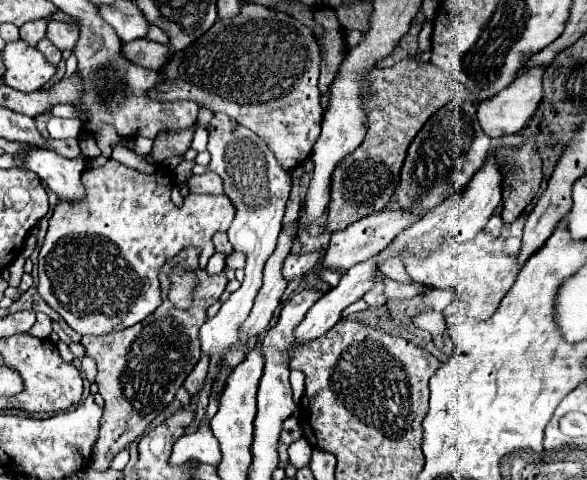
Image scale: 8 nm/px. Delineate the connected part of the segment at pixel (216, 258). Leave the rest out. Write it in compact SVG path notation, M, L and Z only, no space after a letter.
M216 252L216 254L210 258L210 262L208 262L208 266L206 266L206 272L208 272L208 274L220 274L222 268L224 268L224 260L226 260L226 256L220 254L220 252Z

